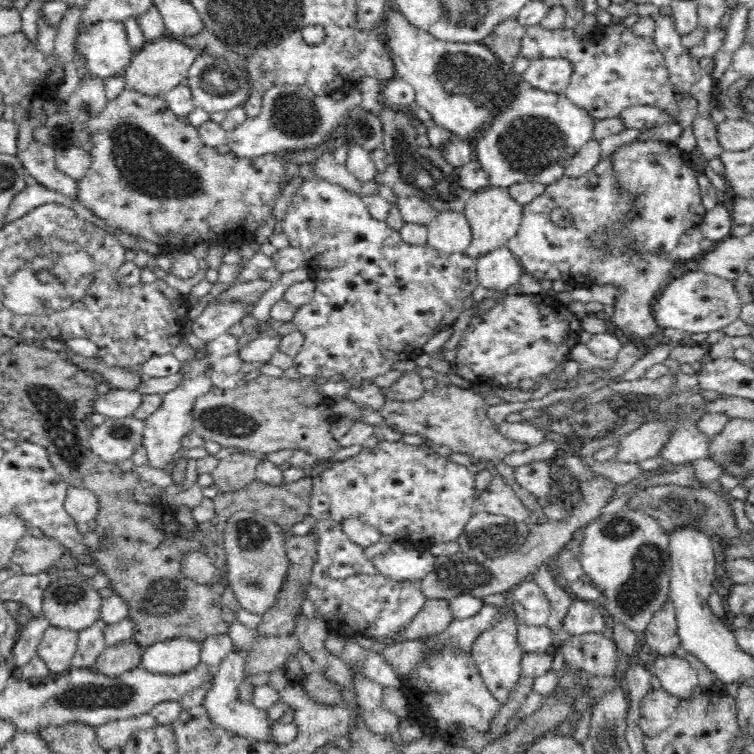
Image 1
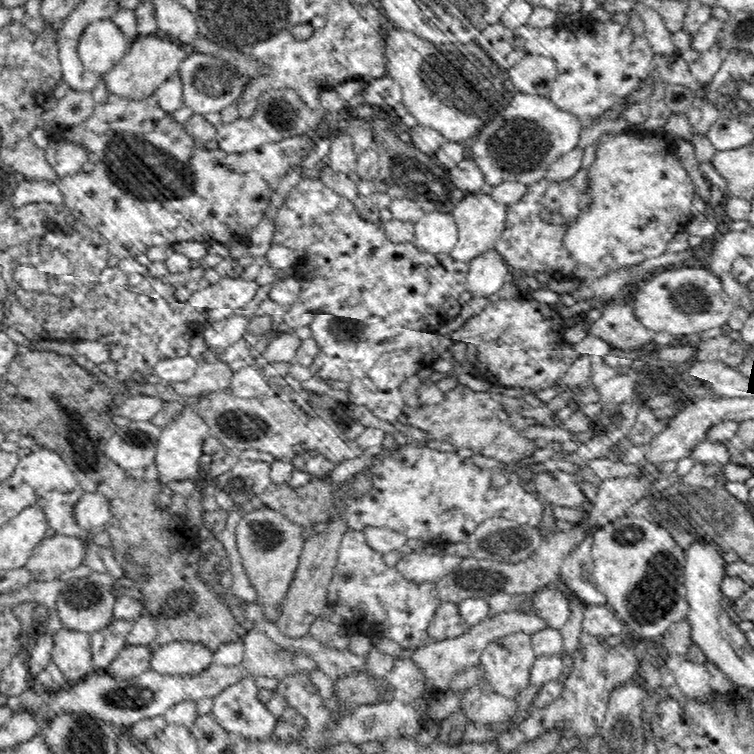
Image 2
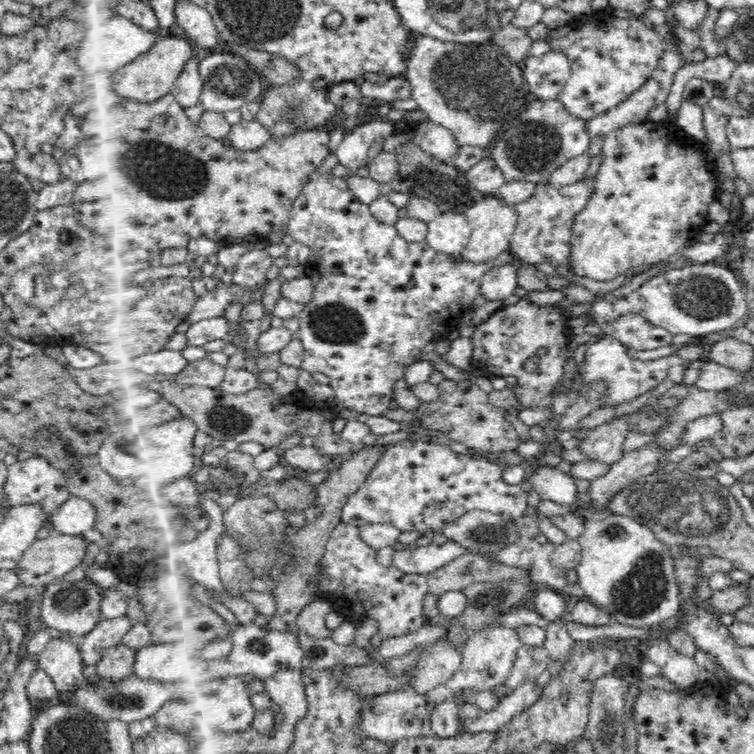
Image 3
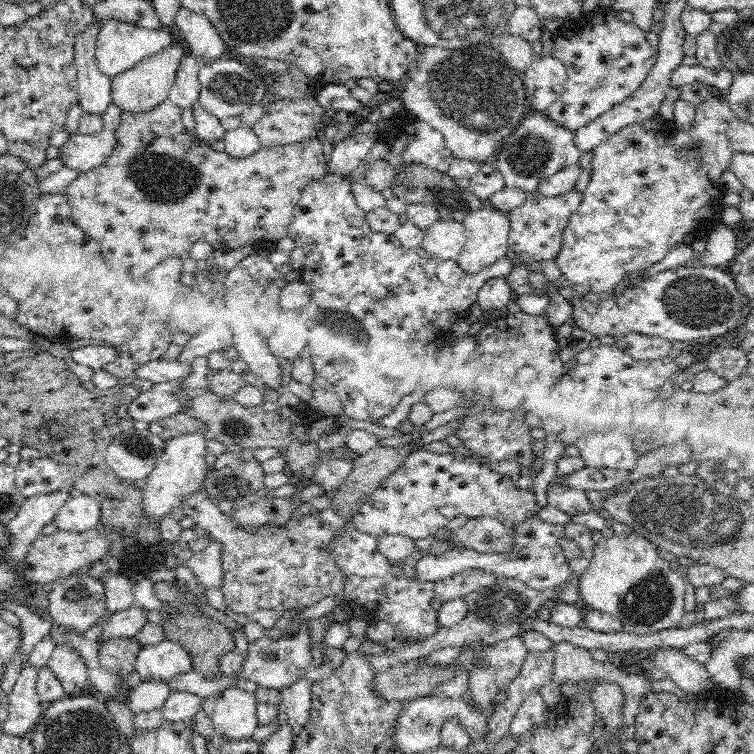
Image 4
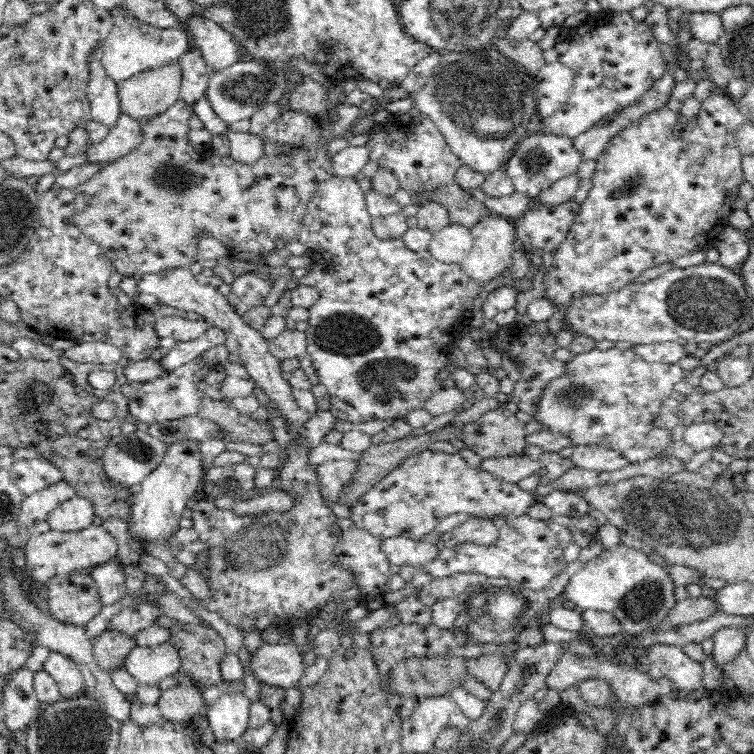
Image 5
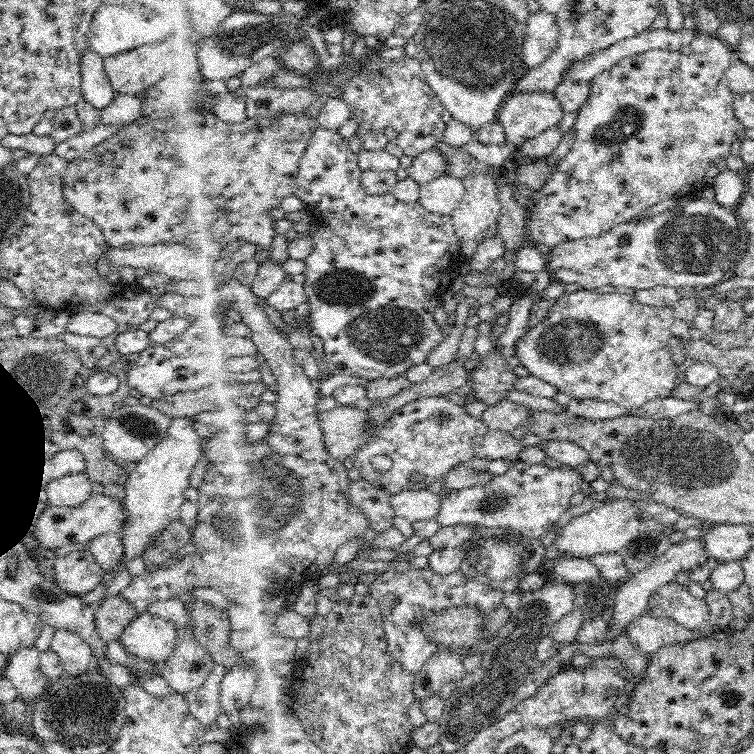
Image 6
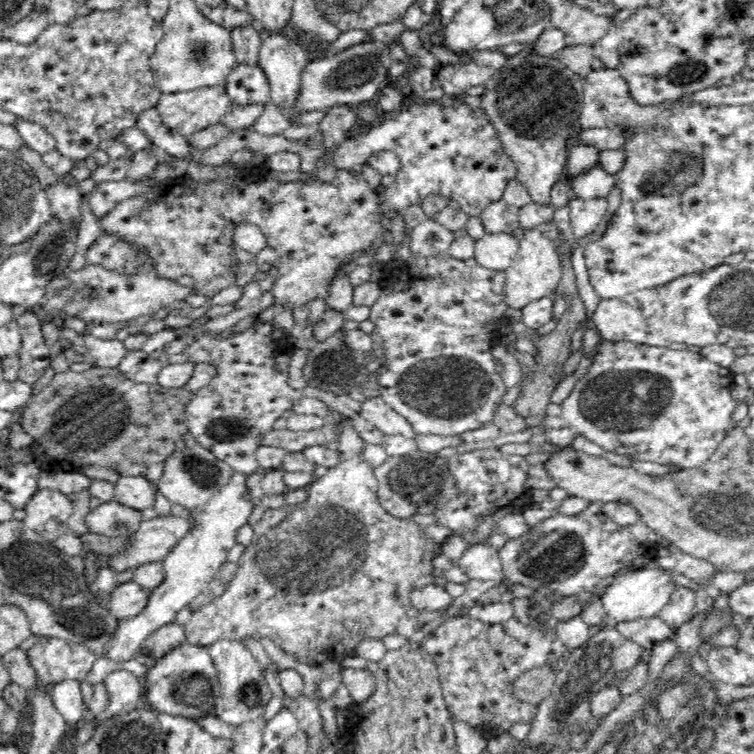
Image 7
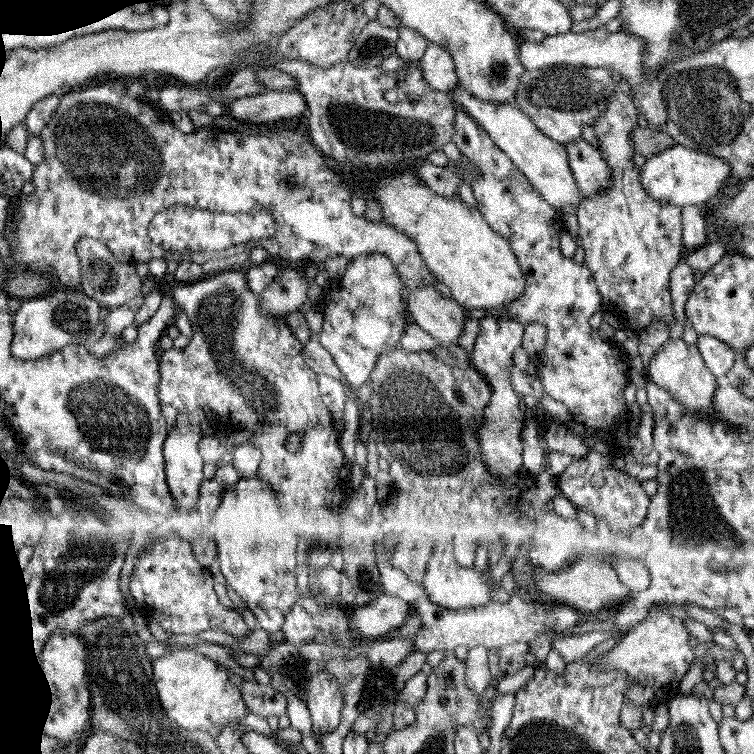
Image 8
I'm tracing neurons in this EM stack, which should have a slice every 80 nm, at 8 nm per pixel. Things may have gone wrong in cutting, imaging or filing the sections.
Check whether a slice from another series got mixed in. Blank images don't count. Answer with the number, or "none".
8

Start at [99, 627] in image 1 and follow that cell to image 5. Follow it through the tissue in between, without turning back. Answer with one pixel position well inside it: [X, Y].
[140, 616]

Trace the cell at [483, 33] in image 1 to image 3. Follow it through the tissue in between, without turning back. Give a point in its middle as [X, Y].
[465, 3]

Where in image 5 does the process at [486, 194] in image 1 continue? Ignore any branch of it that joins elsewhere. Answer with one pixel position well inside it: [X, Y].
[492, 253]

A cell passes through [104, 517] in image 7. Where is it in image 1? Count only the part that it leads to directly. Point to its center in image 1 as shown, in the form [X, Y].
[82, 505]

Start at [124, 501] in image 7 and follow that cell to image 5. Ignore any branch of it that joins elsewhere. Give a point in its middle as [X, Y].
[36, 507]

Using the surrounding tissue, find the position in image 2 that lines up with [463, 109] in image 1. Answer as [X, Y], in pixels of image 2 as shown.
[450, 106]

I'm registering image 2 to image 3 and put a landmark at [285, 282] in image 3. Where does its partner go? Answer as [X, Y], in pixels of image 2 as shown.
[273, 285]

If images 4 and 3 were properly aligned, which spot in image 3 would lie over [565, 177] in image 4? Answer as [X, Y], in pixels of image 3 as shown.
[570, 172]

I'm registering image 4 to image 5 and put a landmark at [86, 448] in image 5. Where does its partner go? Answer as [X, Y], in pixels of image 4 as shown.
[92, 449]

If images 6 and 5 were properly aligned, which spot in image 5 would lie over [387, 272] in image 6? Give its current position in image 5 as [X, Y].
[395, 322]

